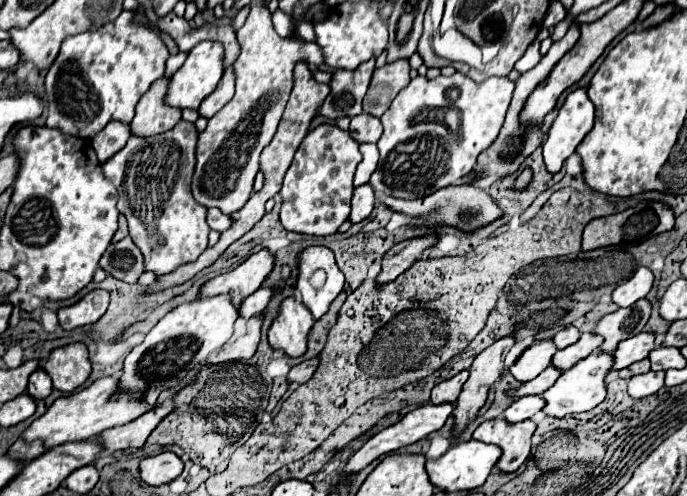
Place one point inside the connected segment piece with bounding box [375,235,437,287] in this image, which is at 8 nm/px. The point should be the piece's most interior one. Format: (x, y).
(398, 260)

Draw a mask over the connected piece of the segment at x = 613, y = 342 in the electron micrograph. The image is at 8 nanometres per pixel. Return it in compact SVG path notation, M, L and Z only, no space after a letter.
M641 299L639 303L627 309L617 309L615 313L601 317L593 329L593 333L605 339L597 349L597 353L613 353L621 341L641 333L645 329L649 315L651 315L651 303L647 299Z

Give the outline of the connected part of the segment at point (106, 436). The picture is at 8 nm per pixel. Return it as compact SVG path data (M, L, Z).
M165 403L163 407L155 407L147 413L143 413L139 419L127 423L127 425L119 425L115 429L107 429L105 433L101 433L103 443L107 443L105 449L111 451L119 451L119 449L141 449L147 441L147 437L151 435L151 431L175 409L175 403Z

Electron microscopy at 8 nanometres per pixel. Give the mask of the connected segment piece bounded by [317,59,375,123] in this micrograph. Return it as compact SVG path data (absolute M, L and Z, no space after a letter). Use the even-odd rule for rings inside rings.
M371 59L371 63L363 63L359 71L333 71L333 77L329 81L331 91L325 97L323 105L317 109L317 115L321 115L325 123L335 123L339 117L359 115L373 69L375 59Z

